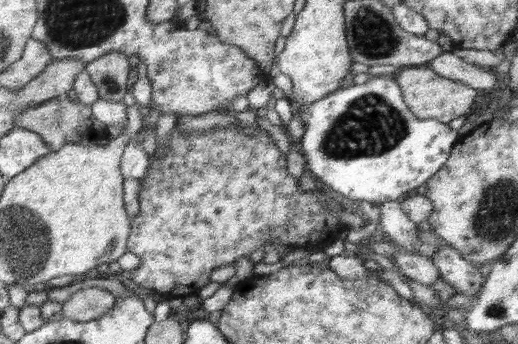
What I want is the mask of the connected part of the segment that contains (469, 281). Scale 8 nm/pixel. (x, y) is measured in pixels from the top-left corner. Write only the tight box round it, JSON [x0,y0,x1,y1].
[432,245,482,295]

